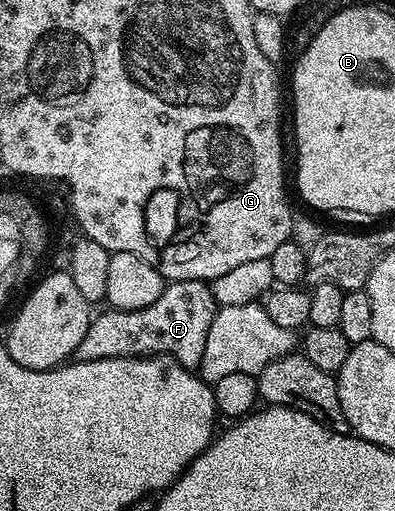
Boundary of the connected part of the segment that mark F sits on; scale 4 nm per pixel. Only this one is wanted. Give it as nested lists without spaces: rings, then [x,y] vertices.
[[[181,280],[167,282],[161,296],[149,304],[149,308],[140,310],[104,309],[104,314],[96,313],[85,332],[85,340],[76,348],[74,357],[80,362],[92,362],[102,358],[158,358],[166,356],[188,368],[198,367],[205,352],[206,337],[213,324],[217,303],[212,287],[201,280]]]

